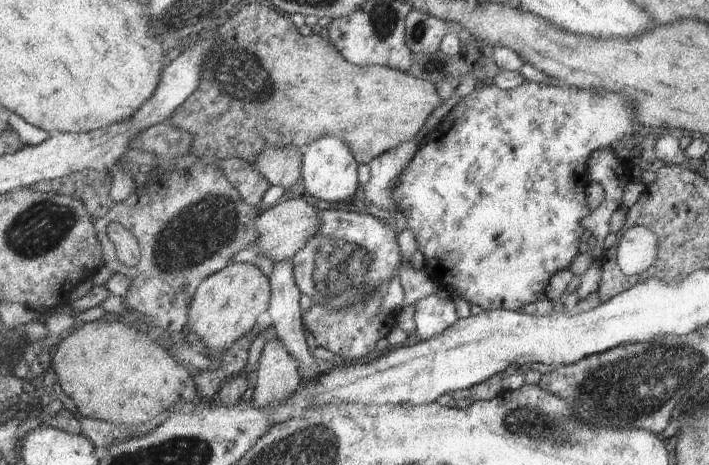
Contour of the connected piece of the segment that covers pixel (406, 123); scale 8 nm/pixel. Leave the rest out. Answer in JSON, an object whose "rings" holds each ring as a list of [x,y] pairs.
{"rings":[[[262,2],[245,5],[225,22],[221,38],[204,60],[199,88],[170,116],[170,122],[192,134],[190,152],[201,161],[238,158],[253,165],[266,148],[293,146],[304,151],[321,137],[332,136],[348,144],[359,164],[368,165],[385,152],[413,141],[441,101],[431,81],[390,66],[355,66],[326,36],[302,36],[289,15],[283,16],[282,11]]]}

